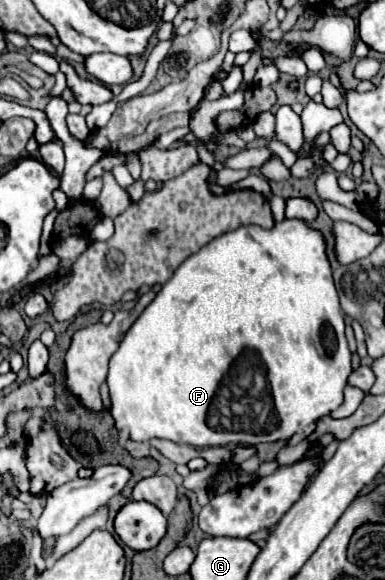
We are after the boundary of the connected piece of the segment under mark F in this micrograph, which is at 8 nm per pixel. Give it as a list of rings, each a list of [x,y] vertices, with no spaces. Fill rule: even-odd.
[[[283,220],[275,224],[271,230],[265,230],[261,226],[241,226],[233,232],[221,234],[219,238],[213,238],[209,244],[205,244],[197,254],[189,256],[177,272],[163,284],[155,300],[143,310],[143,314],[133,322],[129,332],[123,336],[117,352],[109,360],[109,374],[107,374],[107,386],[109,386],[109,398],[111,408],[109,414],[115,420],[117,432],[127,430],[129,438],[135,442],[147,442],[151,438],[165,438],[179,444],[191,444],[195,448],[207,448],[207,446],[225,446],[225,444],[261,444],[261,442],[277,442],[277,440],[289,440],[301,426],[307,426],[311,422],[317,422],[321,416],[329,414],[343,402],[343,388],[347,384],[347,376],[351,374],[351,352],[347,348],[345,340],[345,322],[343,312],[339,306],[337,290],[331,276],[331,266],[325,256],[325,240],[321,232],[309,228],[309,224],[301,220]],[[329,324],[335,330],[337,346],[329,354],[321,342],[321,328]],[[243,350],[255,350],[261,356],[261,362],[265,366],[265,390],[267,394],[257,396],[253,392],[243,394],[229,394],[229,390],[223,390],[221,384],[229,372],[229,366],[239,358]]]

